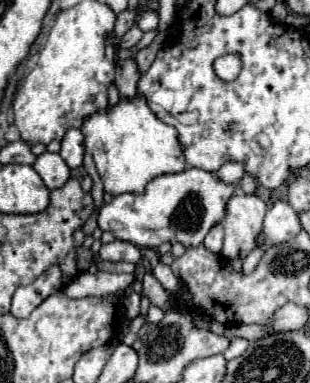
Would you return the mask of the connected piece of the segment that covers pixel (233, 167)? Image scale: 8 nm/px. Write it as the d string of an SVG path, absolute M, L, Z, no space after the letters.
M226 162L218 172L216 176L226 182L226 184L236 184L242 176L244 176L244 166L240 166L240 162Z

